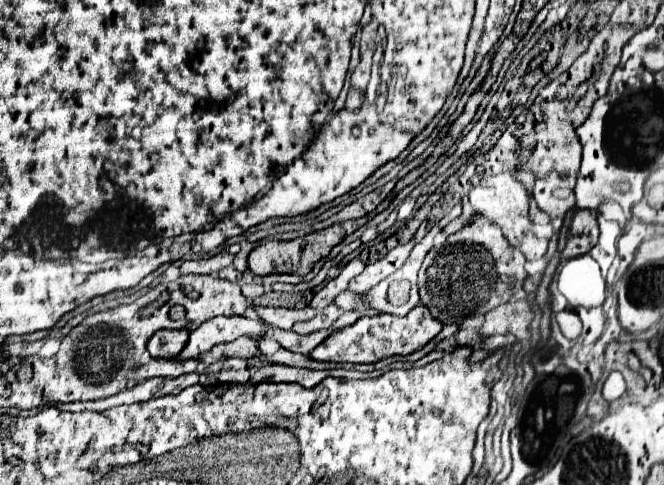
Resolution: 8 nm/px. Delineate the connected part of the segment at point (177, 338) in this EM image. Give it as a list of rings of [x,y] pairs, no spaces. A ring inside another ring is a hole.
[[[158,330],[150,340],[148,340],[148,352],[152,358],[166,358],[174,360],[180,352],[182,346],[186,346],[188,330]]]

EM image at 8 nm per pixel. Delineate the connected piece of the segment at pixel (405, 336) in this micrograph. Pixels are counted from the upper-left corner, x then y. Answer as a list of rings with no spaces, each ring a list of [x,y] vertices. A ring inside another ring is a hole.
[[[420,304],[414,310],[410,310],[408,316],[392,316],[392,314],[380,314],[374,318],[360,318],[352,326],[346,326],[338,332],[332,332],[322,344],[318,344],[310,358],[320,362],[350,362],[350,364],[374,364],[378,360],[390,358],[390,356],[406,356],[420,348],[424,348],[438,332],[442,330],[442,322],[432,318],[430,310]]]

